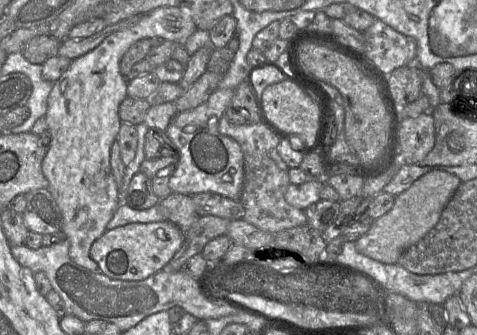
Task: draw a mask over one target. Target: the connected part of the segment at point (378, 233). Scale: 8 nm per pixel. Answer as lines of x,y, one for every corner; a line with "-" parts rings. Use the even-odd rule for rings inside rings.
441,170
424,174
407,190
395,196
391,210
375,219
370,229
355,241
357,251
384,264
397,264
405,250
418,243
435,227
461,183
457,176

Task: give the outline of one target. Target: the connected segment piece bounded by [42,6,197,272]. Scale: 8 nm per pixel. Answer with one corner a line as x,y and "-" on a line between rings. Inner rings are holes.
158,7
141,16
133,26
112,33
98,47
72,60
67,71
53,84
44,116
51,142
42,172
62,214
62,232
70,240
69,256
85,269
100,272
90,257
90,248
107,231
107,224
120,206
119,187
110,166
111,147
122,124
119,106
128,97
128,82
120,73
120,61
138,40
162,37
184,45
196,30
189,8

